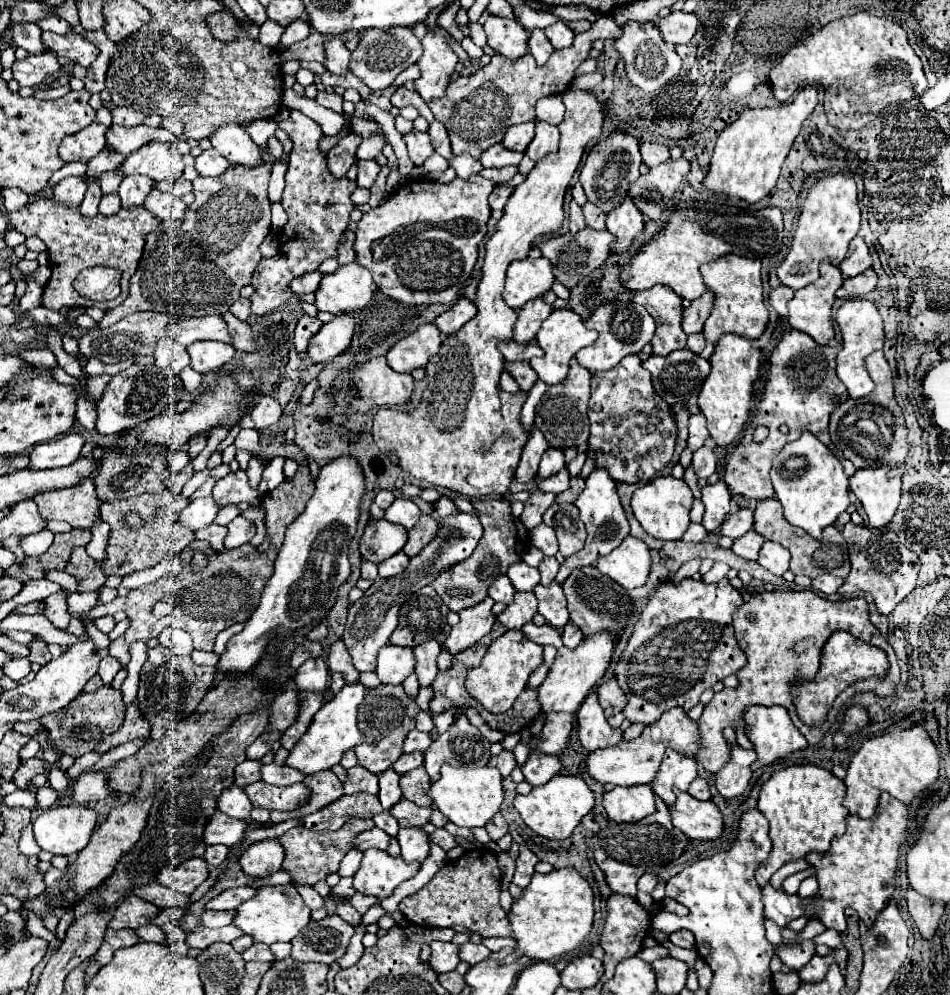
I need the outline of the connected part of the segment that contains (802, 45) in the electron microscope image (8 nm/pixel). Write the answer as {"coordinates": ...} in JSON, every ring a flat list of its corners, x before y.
{"coordinates":[[866,11,826,23,820,31,810,33,790,47,770,71,770,85,778,101,782,101,782,93,792,93,802,81,818,81,824,85,828,93,826,117,838,129,862,129,888,105,916,99,928,89,922,61,910,47,906,31]]}

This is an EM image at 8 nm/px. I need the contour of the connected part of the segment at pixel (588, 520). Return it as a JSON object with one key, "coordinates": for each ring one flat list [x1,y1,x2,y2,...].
{"coordinates":[[594,469,590,473,590,477,586,479,586,487,584,491,580,493,580,497,574,501,574,505,578,507,580,511,580,519,584,521,586,525,586,531,588,531,588,539,586,539,586,545,580,553,572,555,570,559,566,559,562,565,560,565,560,571,556,575,556,581,558,583,564,583,564,579,576,569,576,567,584,567,584,565,592,565,596,561,596,557,600,555,608,555,608,551,616,549,624,537,628,537,630,533,630,525,626,521,626,515,624,515,624,509,620,505,620,499,618,499,618,493,616,493,616,483,612,481,610,473,606,469]]}

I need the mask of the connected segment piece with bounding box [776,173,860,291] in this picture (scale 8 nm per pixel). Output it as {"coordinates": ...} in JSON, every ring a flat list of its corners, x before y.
{"coordinates":[[836,173,818,179,810,189,798,217,798,227,794,229,792,245,786,259,776,269,782,285,798,291,808,283,816,281,818,263,830,259,834,265,840,265,848,251,848,243,856,237,860,229,860,207,856,199,856,181,848,175]]}

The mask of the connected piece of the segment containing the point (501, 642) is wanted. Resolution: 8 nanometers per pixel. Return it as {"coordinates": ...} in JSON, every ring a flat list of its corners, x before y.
{"coordinates":[[520,629,506,631,496,643,492,643,488,647,482,663,468,673,466,689,490,713,504,713,514,705,514,701,522,693,528,677,534,673,534,669,540,663,542,663,542,645,530,641]]}

